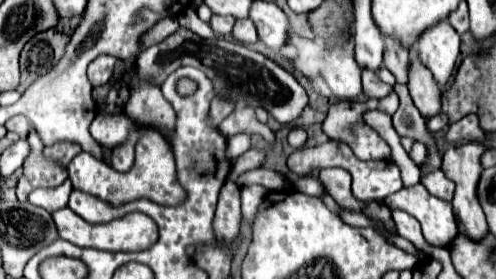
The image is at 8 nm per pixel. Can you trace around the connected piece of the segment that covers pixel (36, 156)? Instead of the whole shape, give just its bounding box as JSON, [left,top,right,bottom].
[17,127,67,201]

